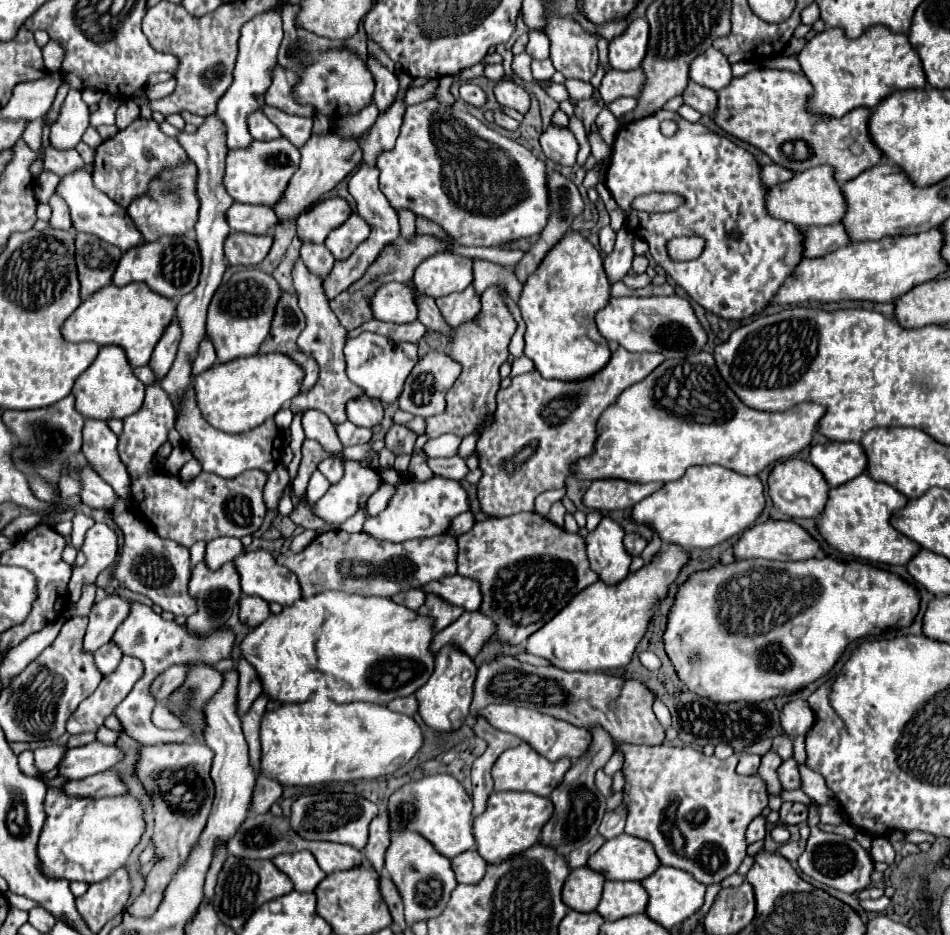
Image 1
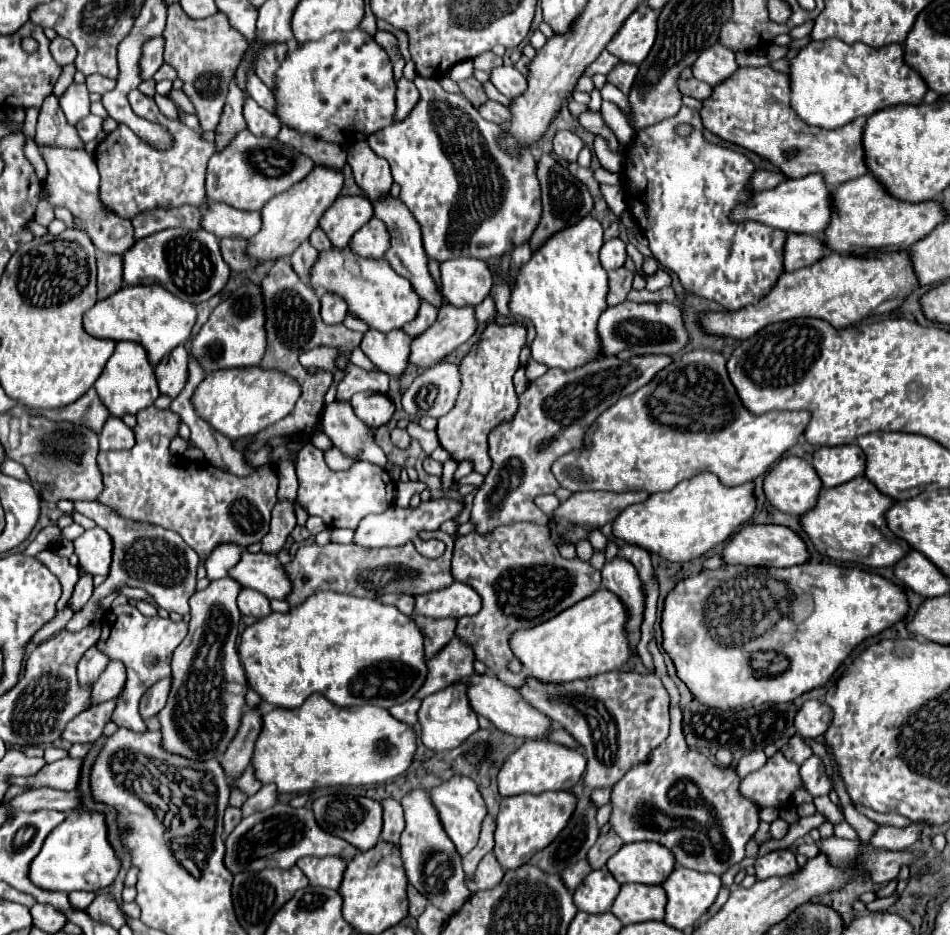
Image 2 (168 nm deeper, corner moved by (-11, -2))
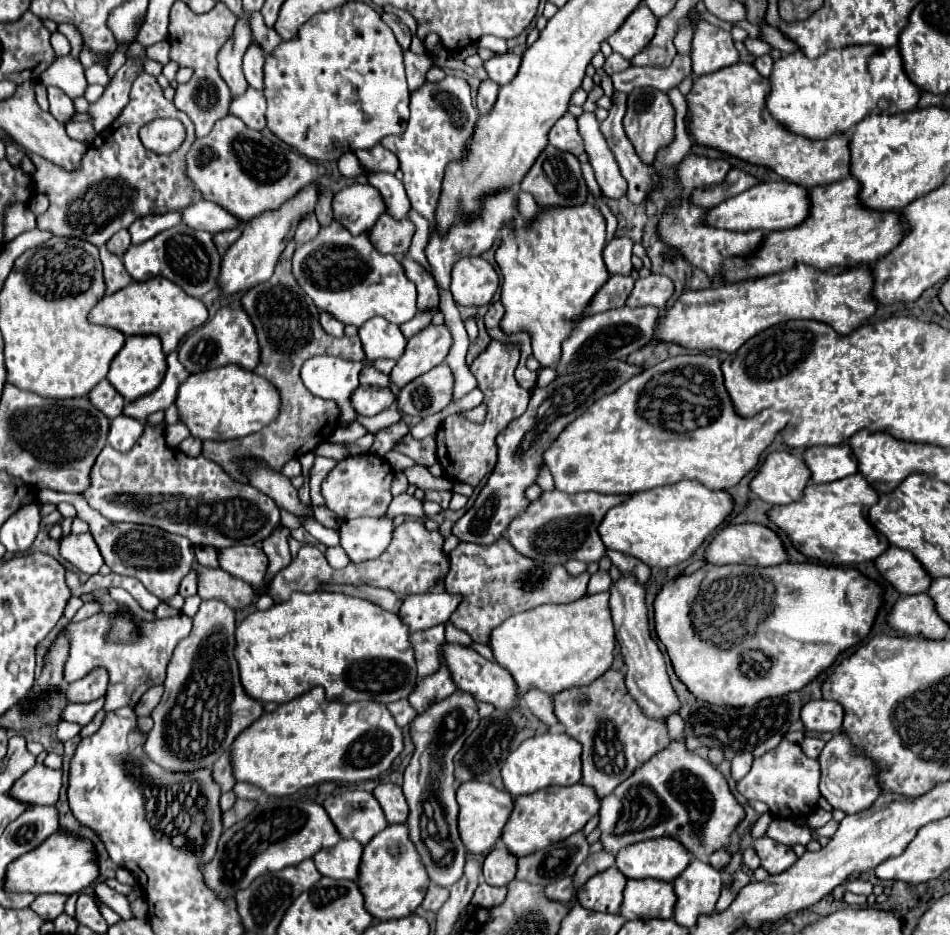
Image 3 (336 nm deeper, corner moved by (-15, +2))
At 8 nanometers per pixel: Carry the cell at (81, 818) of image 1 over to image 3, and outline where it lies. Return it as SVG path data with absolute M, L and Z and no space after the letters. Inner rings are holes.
M53 834L43 842L43 846L37 846L31 850L31 854L23 854L23 858L15 858L11 866L7 866L7 880L3 880L3 890L11 894L21 894L21 892L31 892L31 894L75 894L91 886L99 878L99 864L95 862L93 856L93 844L87 838L73 838L65 834Z

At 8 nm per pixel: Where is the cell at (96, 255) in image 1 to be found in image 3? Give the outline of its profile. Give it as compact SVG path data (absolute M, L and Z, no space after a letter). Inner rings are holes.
M105 246L99 248L101 250L101 262L103 262L103 274L105 274L105 284L107 284L107 294L113 294L121 288L125 288L127 284L131 284L131 274L125 270L123 260L115 254L111 254Z

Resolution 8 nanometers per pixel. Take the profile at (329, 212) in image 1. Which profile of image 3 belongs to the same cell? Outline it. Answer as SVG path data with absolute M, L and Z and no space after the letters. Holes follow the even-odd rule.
M353 184L333 198L333 214L353 236L371 230L381 214L387 212L383 196L369 184Z

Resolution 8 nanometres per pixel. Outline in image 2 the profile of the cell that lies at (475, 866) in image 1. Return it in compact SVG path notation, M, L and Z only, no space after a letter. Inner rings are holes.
M493 852L485 854L475 870L475 874L467 880L467 888L471 892L479 892L479 890L489 890L495 888L503 878L503 868L497 862L497 858L493 856Z

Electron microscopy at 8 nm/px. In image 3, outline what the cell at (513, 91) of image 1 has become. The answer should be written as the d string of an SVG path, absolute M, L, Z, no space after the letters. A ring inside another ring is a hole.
M505 52L505 54L495 54L493 58L489 58L487 62L483 62L483 68L487 70L489 78L493 82L497 82L499 86L511 82L517 74L521 66L521 56L513 54L513 52Z

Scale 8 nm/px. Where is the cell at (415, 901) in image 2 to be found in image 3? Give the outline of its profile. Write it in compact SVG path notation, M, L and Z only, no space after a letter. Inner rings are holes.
M431 884L429 890L427 890L427 894L425 894L425 900L423 900L421 906L423 906L425 910L437 912L437 910L447 902L447 898L449 898L449 890L447 890L447 888Z

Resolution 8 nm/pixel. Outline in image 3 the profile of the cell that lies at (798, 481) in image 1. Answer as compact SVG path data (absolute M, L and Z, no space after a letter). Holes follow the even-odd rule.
M781 450L771 452L763 460L757 476L749 482L749 488L769 504L791 504L801 498L809 480L811 474L805 462L799 456Z

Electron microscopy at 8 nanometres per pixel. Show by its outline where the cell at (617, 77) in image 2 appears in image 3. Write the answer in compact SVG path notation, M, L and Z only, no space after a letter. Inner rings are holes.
M611 54L607 60L605 60L605 64L603 64L603 70L611 76L611 74L615 74L615 72L623 72L623 70L627 70L631 66L631 60L627 60L627 58L623 58L623 56L619 56L619 54Z

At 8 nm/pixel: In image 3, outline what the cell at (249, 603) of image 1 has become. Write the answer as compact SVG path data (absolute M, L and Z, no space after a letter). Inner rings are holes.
M195 564L193 570L197 572L197 578L199 578L197 594L203 600L209 600L209 598L223 600L233 610L247 608L255 602L253 586L227 574L225 570L209 568L209 566L201 566L201 564Z

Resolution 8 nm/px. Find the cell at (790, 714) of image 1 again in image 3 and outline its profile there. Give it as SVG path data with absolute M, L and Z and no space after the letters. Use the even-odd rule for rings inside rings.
M811 700L801 710L801 720L807 730L835 732L843 724L843 706L833 700Z

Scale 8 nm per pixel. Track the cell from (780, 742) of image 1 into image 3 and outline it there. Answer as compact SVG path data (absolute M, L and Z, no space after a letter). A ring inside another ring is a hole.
M805 738L805 740L801 742L801 748L803 748L803 752L805 752L809 758L819 758L823 746L825 746L825 740L821 740L821 738Z

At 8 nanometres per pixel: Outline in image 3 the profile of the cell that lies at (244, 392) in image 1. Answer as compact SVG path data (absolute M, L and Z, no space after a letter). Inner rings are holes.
M235 364L191 374L177 394L179 420L199 440L235 440L257 432L279 414L279 392L265 378Z

